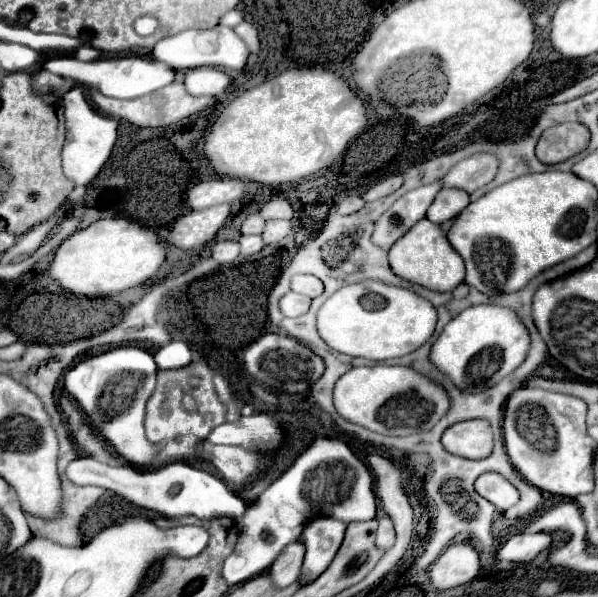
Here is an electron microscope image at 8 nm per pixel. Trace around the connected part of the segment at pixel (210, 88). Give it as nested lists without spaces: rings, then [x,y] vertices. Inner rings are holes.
[[[203,67],[187,71],[185,87],[191,95],[221,95],[227,85],[231,83],[231,77],[225,71],[219,71],[215,67]]]

